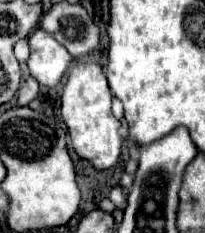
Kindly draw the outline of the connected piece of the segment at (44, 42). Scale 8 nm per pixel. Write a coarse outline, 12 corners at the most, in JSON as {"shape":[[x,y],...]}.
{"shape":[[42,28],[28,36],[30,74],[56,86],[72,56]]}

